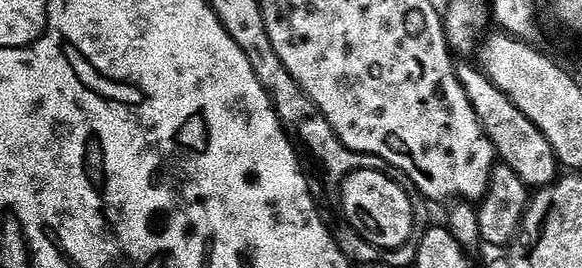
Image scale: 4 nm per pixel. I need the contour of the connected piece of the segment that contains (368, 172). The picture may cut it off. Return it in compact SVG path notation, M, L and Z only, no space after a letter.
M359 167L342 181L342 213L346 221L378 249L398 249L414 233L414 205L410 197L389 177L389 172Z

